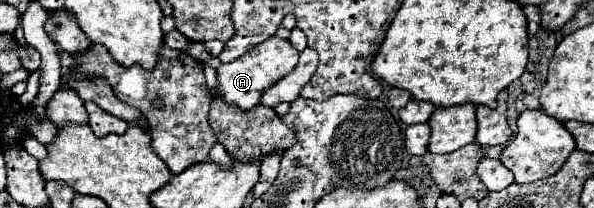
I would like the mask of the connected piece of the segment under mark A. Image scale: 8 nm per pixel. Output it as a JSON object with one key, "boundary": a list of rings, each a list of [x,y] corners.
{"boundary":[[[271,36],[265,42],[257,44],[253,50],[249,50],[245,56],[237,58],[235,62],[221,64],[217,68],[217,86],[209,88],[213,98],[221,98],[227,104],[239,106],[241,110],[249,110],[259,104],[261,94],[273,86],[279,78],[289,74],[299,60],[299,52],[291,46],[289,40],[283,40],[279,36]]]}

